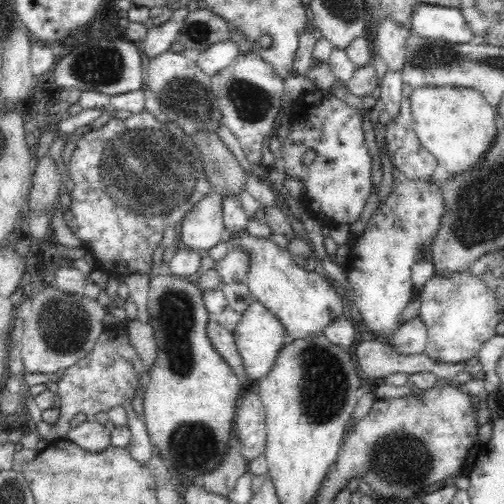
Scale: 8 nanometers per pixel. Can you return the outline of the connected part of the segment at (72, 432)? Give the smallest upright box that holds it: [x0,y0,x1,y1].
[67,419,111,452]

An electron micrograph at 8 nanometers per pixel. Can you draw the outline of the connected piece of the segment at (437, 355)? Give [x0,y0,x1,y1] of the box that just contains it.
[418,272,500,363]

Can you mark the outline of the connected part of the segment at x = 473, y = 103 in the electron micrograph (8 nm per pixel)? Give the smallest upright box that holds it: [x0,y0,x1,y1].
[408,87,500,177]

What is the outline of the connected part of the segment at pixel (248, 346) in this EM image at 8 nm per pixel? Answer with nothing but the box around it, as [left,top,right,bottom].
[232,298,288,380]

